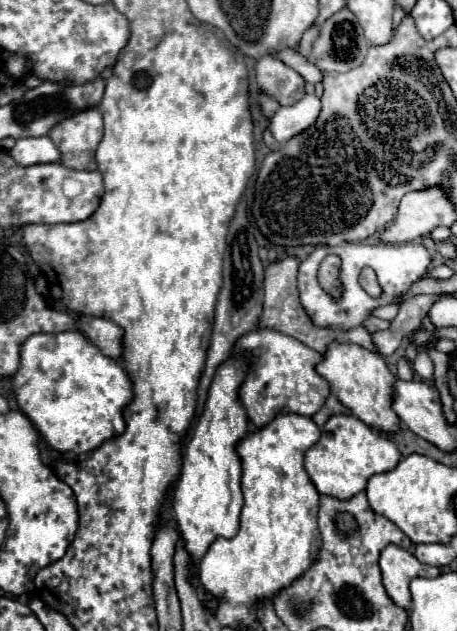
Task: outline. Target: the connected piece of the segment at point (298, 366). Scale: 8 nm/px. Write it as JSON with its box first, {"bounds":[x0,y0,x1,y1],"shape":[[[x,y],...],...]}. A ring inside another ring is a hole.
{"bounds":[231,328,329,428],"shape":[[[259,328],[249,334],[243,334],[233,344],[231,356],[247,360],[247,372],[239,386],[239,400],[249,416],[249,420],[261,428],[269,424],[277,414],[301,414],[311,418],[327,400],[329,384],[315,372],[315,366],[321,362],[321,354],[307,348],[303,342],[289,338],[277,330]],[[253,352],[259,352],[253,356]]]}

